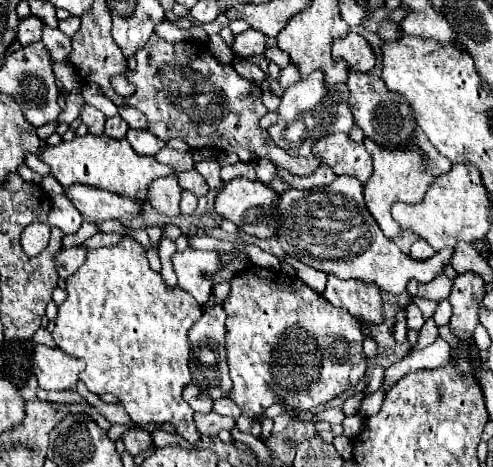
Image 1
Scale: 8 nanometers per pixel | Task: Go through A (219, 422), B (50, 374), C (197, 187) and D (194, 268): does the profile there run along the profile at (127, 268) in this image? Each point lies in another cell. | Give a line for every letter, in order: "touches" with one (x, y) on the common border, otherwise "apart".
A: touches (195, 424)
B: touches (75, 357)
C: apart
D: touches (189, 295)

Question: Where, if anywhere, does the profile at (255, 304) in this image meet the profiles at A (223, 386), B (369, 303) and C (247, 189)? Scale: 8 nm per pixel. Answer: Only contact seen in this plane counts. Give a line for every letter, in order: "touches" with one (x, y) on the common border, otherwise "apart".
A: touches (226, 349)
B: touches (343, 309)
C: apart

